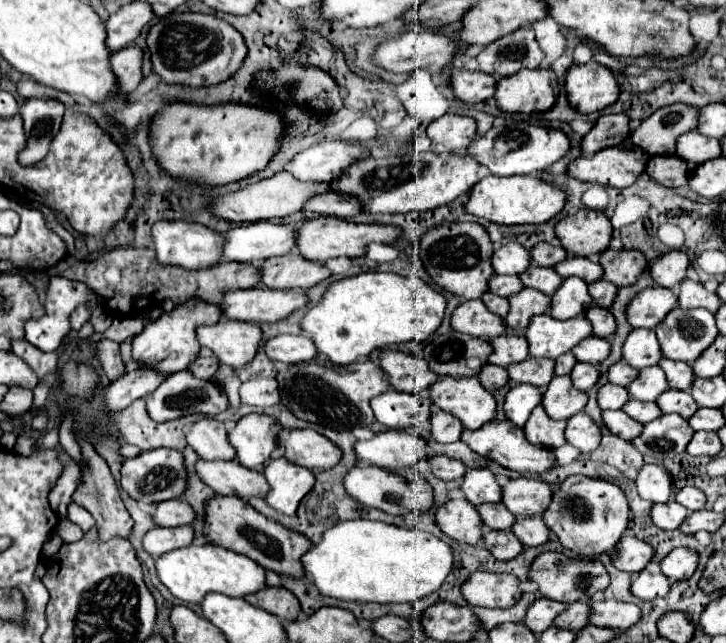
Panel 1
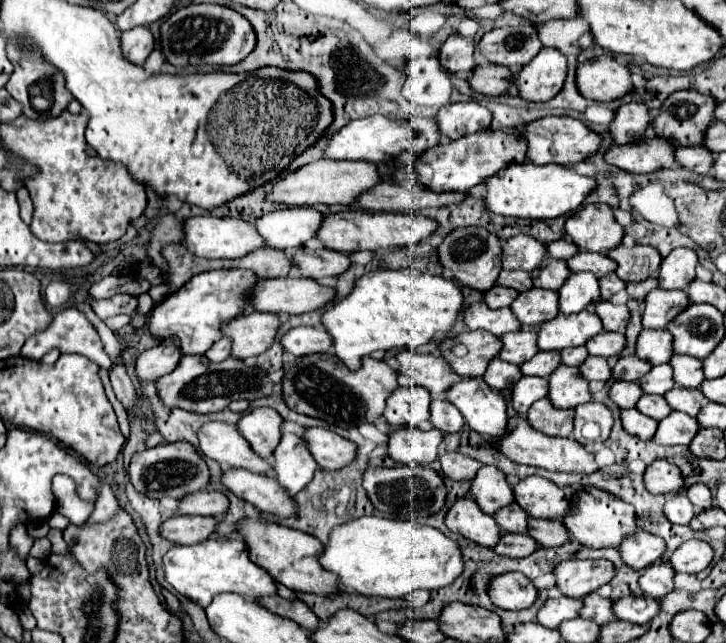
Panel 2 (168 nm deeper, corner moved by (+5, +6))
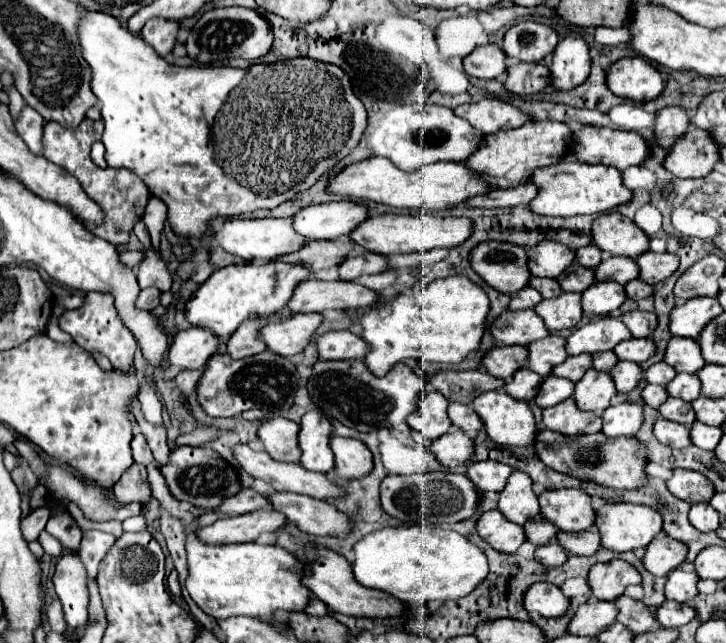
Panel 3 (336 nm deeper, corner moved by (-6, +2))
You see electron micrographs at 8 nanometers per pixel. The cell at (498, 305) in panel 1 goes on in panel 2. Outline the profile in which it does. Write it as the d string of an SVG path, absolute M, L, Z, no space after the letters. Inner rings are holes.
M491 287L489 291L483 293L483 301L491 307L491 309L501 309L501 307L509 307L513 303L513 299L517 297L517 291L509 289L509 287Z

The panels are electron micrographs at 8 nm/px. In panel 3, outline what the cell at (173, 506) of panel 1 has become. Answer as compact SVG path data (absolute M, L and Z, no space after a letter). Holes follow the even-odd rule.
M242 489L240 493L228 497L216 511L224 513L224 515L242 515L242 513L258 511L258 509L266 507L268 503L270 503L268 497L258 493L256 489Z

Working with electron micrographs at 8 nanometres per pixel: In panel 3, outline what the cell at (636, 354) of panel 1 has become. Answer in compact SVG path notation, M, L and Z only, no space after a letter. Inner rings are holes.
M686 337L670 339L664 361L672 365L678 373L690 373L690 375L696 375L706 365L698 341Z

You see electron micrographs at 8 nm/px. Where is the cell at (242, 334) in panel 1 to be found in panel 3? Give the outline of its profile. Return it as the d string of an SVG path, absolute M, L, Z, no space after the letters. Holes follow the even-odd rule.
M300 313L292 315L286 321L270 323L260 331L260 339L266 341L268 349L274 353L280 353L282 357L298 355L306 349L312 335L324 321L324 315L320 313Z

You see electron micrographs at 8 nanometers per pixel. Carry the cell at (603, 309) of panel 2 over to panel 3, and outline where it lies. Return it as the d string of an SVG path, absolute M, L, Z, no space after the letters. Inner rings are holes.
M630 311L624 313L622 321L628 325L634 337L650 337L658 325L654 311Z

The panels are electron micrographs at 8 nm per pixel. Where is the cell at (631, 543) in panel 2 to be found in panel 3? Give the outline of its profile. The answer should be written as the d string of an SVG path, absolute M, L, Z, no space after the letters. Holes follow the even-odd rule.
M660 533L660 537L656 537L652 545L648 545L648 551L644 555L644 567L658 577L666 577L670 571L678 569L680 563L686 561L686 555L688 547L682 541Z

